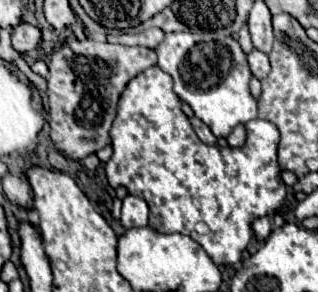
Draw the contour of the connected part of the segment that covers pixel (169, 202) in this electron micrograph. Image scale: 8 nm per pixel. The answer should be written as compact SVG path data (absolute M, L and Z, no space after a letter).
M152 66L152 68L144 70L144 72L140 72L138 76L134 76L134 78L126 84L124 92L120 94L118 108L116 108L116 118L114 118L112 128L110 128L110 140L112 140L110 144L112 144L112 148L114 148L114 154L112 154L112 158L106 162L106 178L108 178L108 184L110 184L112 188L124 186L132 196L144 198L146 204L150 206L150 226L156 228L158 232L178 232L178 234L186 234L186 236L194 238L218 266L220 266L220 264L236 264L236 262L242 260L242 254L244 254L248 242L250 242L252 236L254 236L254 232L252 232L252 222L254 222L256 218L260 218L260 216L266 216L266 214L270 214L270 212L276 212L276 210L282 206L284 198L286 198L286 184L284 184L282 178L280 178L280 168L278 168L278 162L276 162L278 128L276 128L272 122L268 122L268 120L254 118L254 120L246 122L246 134L248 134L248 136L246 136L246 144L240 146L240 148L232 148L232 146L222 148L222 146L218 146L218 144L208 146L208 144L200 142L200 138L196 136L194 128L190 126L188 116L186 116L186 114L182 112L182 108L180 108L180 98L178 98L178 96L174 94L174 90L172 90L172 78L170 78L164 70L160 70L158 66Z

